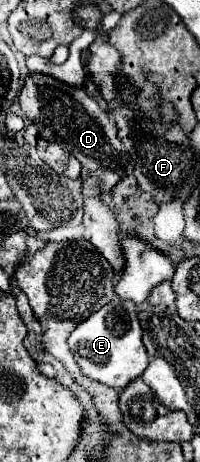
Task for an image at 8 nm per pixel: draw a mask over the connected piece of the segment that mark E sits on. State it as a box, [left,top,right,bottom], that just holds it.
[67,297,149,391]

